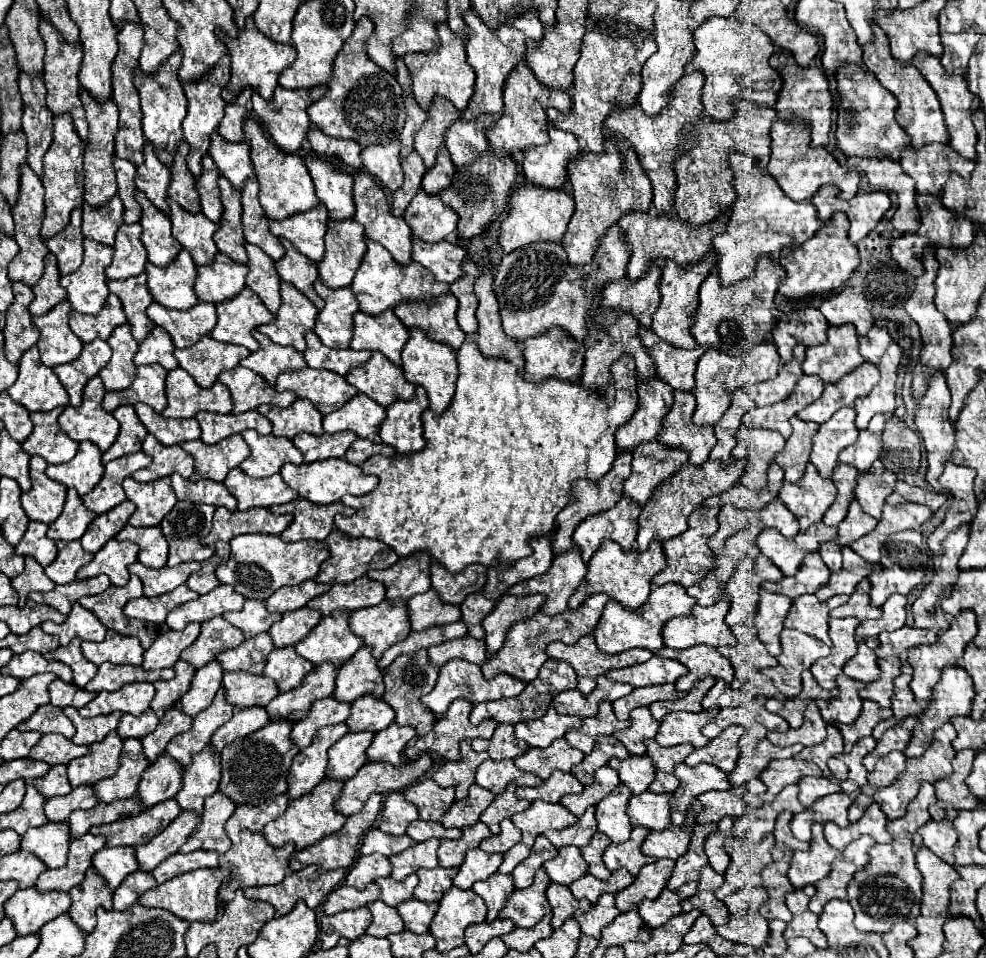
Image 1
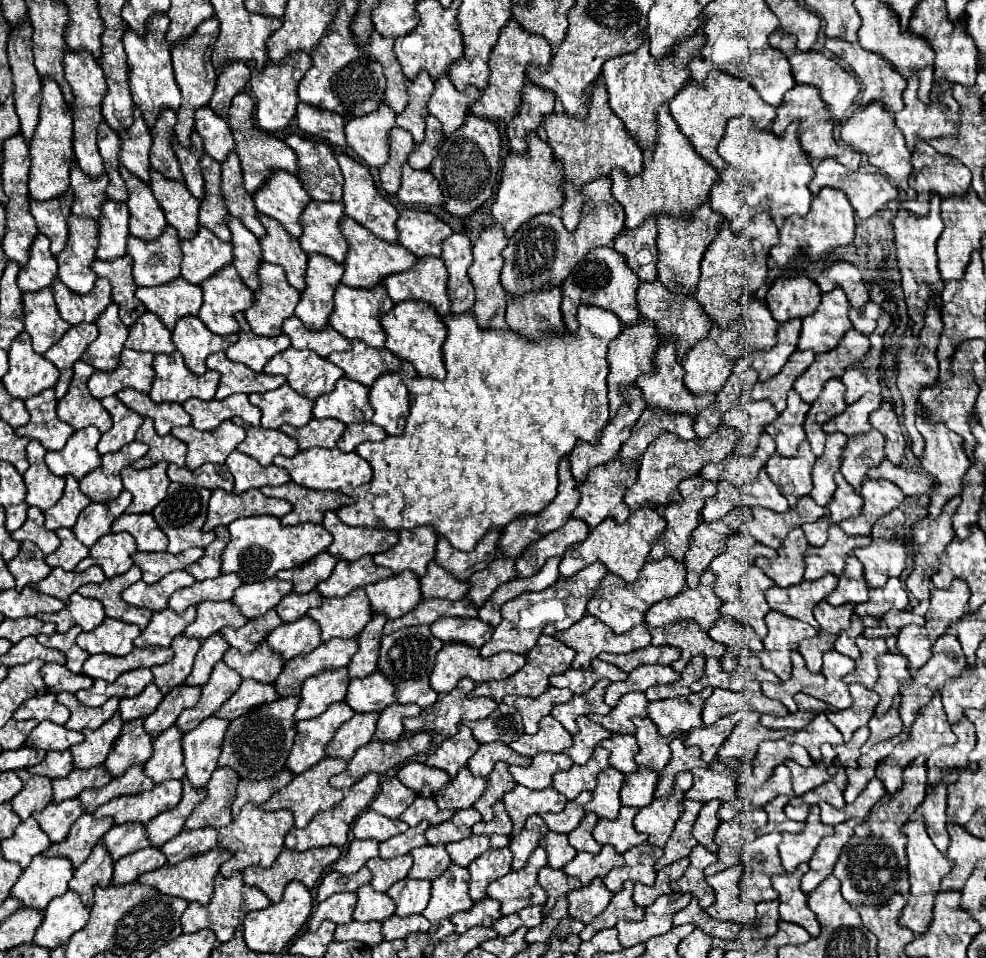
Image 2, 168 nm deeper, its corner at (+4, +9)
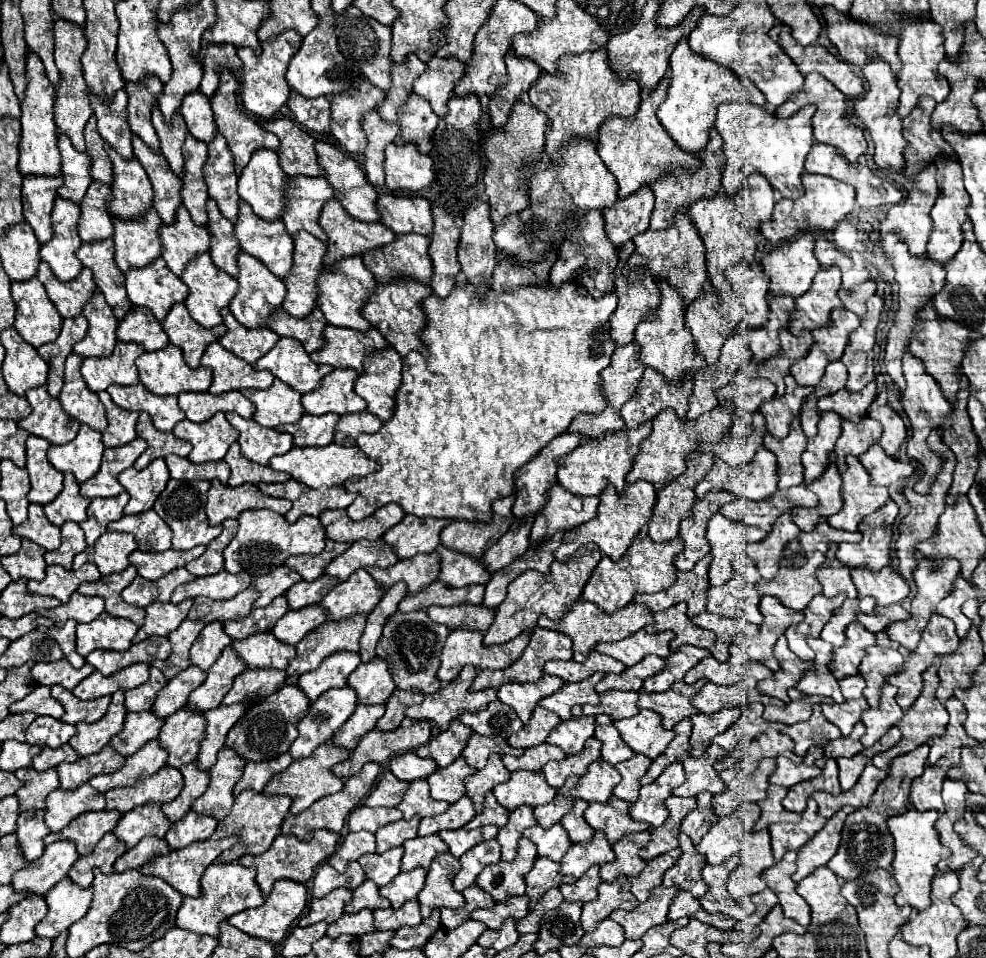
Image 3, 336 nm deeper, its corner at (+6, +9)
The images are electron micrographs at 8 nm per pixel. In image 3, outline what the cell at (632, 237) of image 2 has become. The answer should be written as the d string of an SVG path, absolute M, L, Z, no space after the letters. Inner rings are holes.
M641 187L637 193L629 195L627 199L617 199L613 207L603 211L607 235L617 247L623 247L623 243L629 243L635 235L649 229L653 201L655 197L651 189Z

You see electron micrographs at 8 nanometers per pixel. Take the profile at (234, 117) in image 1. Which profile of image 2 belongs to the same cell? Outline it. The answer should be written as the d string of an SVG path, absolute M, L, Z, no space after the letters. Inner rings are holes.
M229 61L227 65L223 65L217 73L217 87L209 107L223 117L231 105L231 99L237 95L237 91L241 91L247 85L247 81L249 67L243 61Z

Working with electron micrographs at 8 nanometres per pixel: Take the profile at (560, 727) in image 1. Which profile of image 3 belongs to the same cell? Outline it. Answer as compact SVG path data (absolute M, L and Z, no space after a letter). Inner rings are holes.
M543 675L537 683L529 683L529 685L505 683L499 687L497 695L499 695L499 701L511 705L515 709L515 713L521 717L521 721L527 725L533 715L533 709L539 705L539 701L543 697L557 693L557 689L561 689L561 685L565 685L565 683L559 677Z

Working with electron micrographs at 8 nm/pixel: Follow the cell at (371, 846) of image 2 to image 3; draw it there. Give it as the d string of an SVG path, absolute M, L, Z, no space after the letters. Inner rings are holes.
M369 831L349 833L333 857L329 857L329 865L341 873L349 861L357 861L365 853L375 853L375 835Z

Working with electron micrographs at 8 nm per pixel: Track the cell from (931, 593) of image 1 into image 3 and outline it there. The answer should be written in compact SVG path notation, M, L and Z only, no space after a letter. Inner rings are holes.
M933 433L933 435L929 437L929 445L931 445L937 453L941 453L941 455L945 457L945 465L943 465L941 473L937 475L937 481L933 483L931 495L921 497L921 495L917 495L913 489L905 489L905 497L907 497L907 501L909 501L909 505L911 505L911 511L909 511L907 517L903 517L903 521L901 521L901 525L899 525L899 539L897 539L895 547L897 547L897 557L899 557L899 561L901 561L899 573L901 573L907 581L913 579L913 571L915 571L915 567L917 567L917 559L915 559L917 543L935 537L937 521L939 521L941 513L943 513L945 507L947 507L945 497L947 497L947 493L949 493L949 487L951 487L951 481L953 481L953 469L955 469L955 457L953 457L951 449L949 449L945 443L941 443L941 437L939 437L937 433Z

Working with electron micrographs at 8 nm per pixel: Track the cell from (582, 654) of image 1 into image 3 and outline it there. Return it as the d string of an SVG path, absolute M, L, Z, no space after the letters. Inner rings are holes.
M577 601L573 605L573 609L569 613L565 613L563 619L559 621L551 621L547 617L541 617L539 619L539 627L545 627L545 629L553 629L553 631L559 631L559 633L565 633L571 637L573 641L573 659L575 661L585 661L587 655L595 649L597 643L607 643L607 641L623 641L623 637L631 637L633 633L645 629L647 625L653 623L653 615L643 609L641 605L637 603L631 603L615 613L605 613L601 611L595 603L589 603L589 601Z

